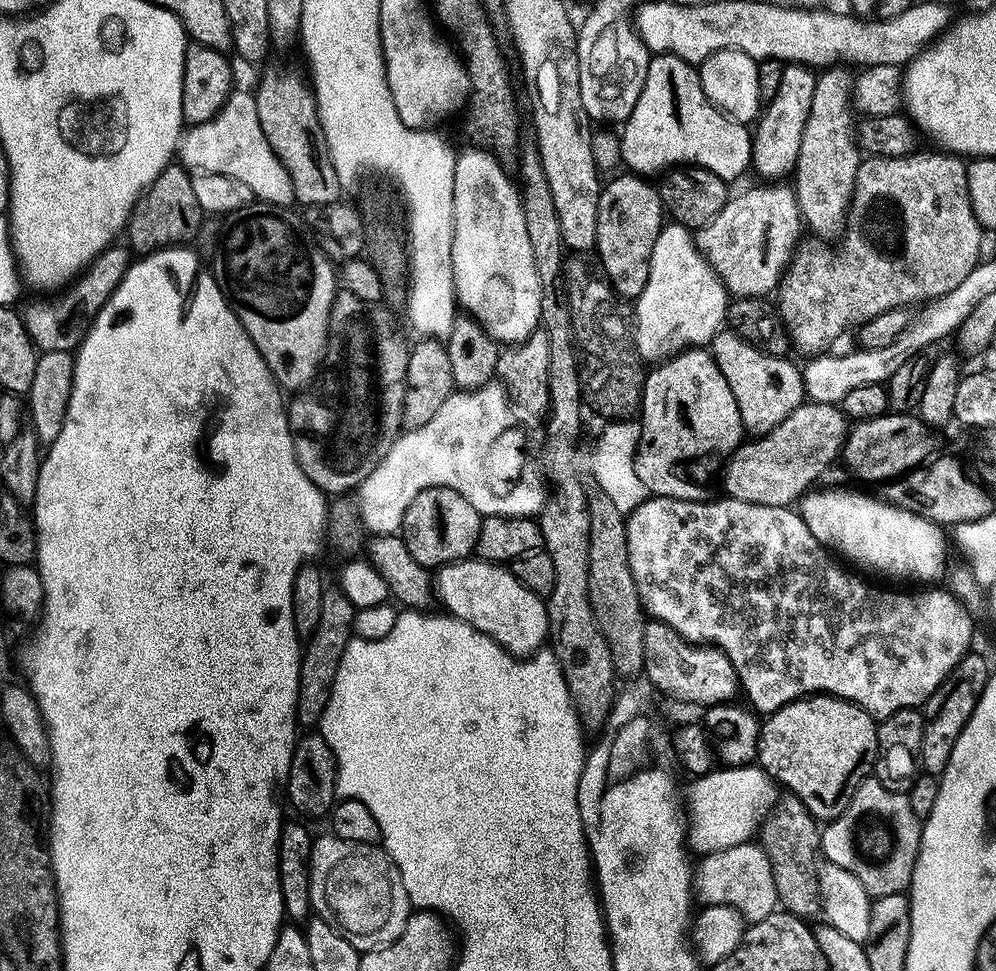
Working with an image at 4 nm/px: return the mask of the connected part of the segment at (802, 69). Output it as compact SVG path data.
M784 64L782 82L774 93L774 99L763 105L754 124L752 137L751 167L764 182L780 182L793 171L798 162L798 150L805 129L806 118L810 115L810 102L813 101L817 73L806 64Z

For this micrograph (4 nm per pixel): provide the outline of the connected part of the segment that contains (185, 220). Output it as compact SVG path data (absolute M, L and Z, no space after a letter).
M179 162L165 166L154 182L136 199L126 225L127 247L136 254L159 252L162 248L184 246L195 241L206 214L198 206L189 169Z

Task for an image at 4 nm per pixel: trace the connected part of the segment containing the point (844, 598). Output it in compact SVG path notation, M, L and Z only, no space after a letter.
M665 494L665 496L649 495L636 509L627 513L626 542L628 543L630 570L632 571L634 582L637 584L637 592L640 595L640 601L643 604L645 613L647 613L651 619L666 622L666 626L678 630L678 634L682 634L682 638L686 638L691 644L706 644L713 648L721 648L726 654L726 658L730 658L730 662L738 674L743 695L748 695L749 701L747 700L747 703L751 705L757 713L771 714L777 712L782 706L786 706L790 702L799 700L801 696L807 696L809 694L841 696L844 700L849 700L852 704L857 704L858 707L869 712L874 718L889 716L903 708L920 708L928 701L930 694L934 694L934 690L938 690L938 686L942 686L942 682L950 674L950 670L954 670L954 666L958 666L960 659L973 647L973 613L969 611L960 600L956 599L952 592L944 588L943 590L940 588L932 588L929 592L891 592L888 588L875 588L874 585L867 584L864 580L859 580L854 573L847 572L844 568L839 568L839 566L832 561L832 559L834 559L833 553L825 548L818 538L814 538L814 534L810 534L810 526L806 526L806 522L802 519L799 511L797 511L795 507L759 504L758 501L745 500L743 498L735 499L736 500L703 500L703 498L697 498L694 500L685 500L683 496L673 496L671 494Z

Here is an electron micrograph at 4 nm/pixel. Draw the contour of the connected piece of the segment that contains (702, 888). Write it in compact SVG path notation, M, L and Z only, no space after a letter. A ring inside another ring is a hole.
M749 842L730 846L726 850L709 852L703 857L704 860L694 872L694 892L697 897L704 899L705 905L725 904L731 908L736 908L742 913L745 921L755 922L766 918L770 913L777 911L778 897L776 887L774 886L774 874L772 873L772 864L768 861L768 854L759 843Z

